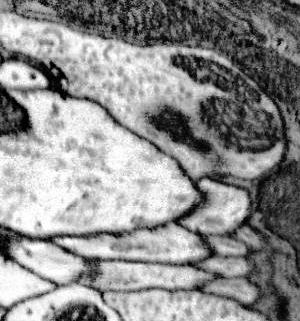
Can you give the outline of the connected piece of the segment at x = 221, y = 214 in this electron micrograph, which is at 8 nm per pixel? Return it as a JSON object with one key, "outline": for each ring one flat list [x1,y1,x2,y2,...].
{"outline":[[200,179,196,181,196,187,200,189,200,195,204,197,202,205,192,209,192,213,188,213,188,217,180,217,178,225,186,225,186,229,192,229,194,233,200,235,230,235,232,231,236,231,236,227,240,227,252,211,252,203,250,203,250,195,246,189,234,187,234,185,224,185,216,179]]}

